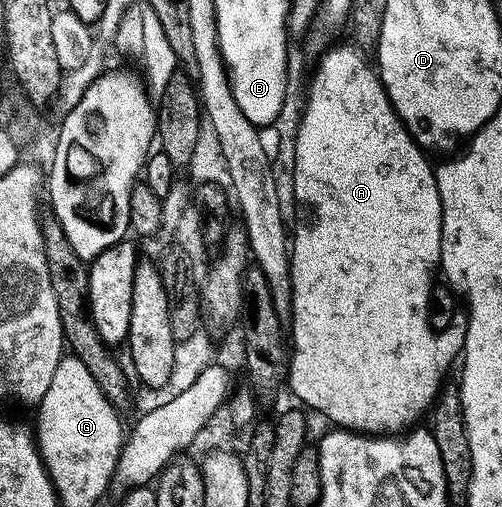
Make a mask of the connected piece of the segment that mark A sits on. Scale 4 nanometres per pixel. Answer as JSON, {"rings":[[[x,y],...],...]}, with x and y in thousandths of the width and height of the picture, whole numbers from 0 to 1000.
{"rings":[[[711,89],[673,91],[651,97],[631,116],[633,140],[625,156],[616,156],[608,211],[592,243],[594,266],[586,272],[586,391],[594,396],[594,440],[582,446],[578,485],[578,550],[586,586],[586,692],[574,698],[574,769],[596,785],[604,803],[627,809],[649,824],[659,824],[667,842],[709,848],[717,856],[785,860],[823,842],[833,822],[847,819],[863,803],[875,769],[884,759],[880,744],[896,720],[914,712],[924,690],[918,657],[902,671],[875,667],[853,631],[857,566],[867,554],[863,533],[875,531],[880,513],[880,404],[876,379],[865,353],[867,329],[849,314],[851,298],[835,288],[819,268],[801,231],[785,219],[769,172],[747,132],[727,114]]]}

